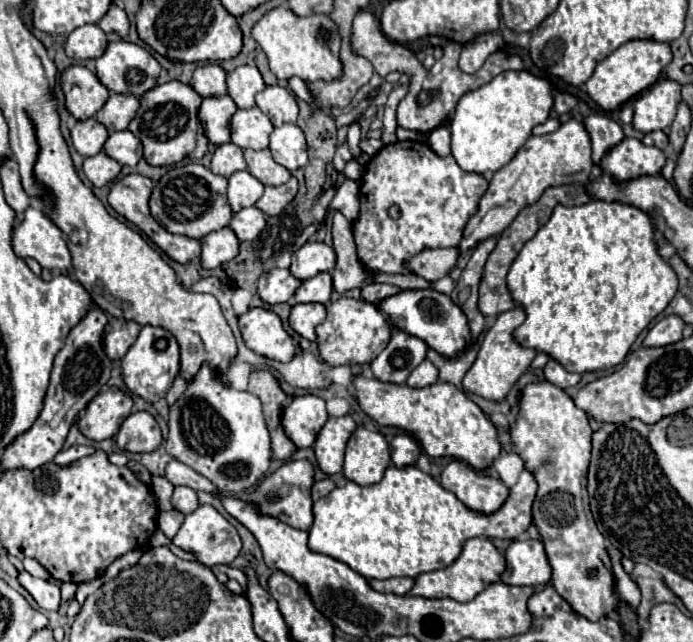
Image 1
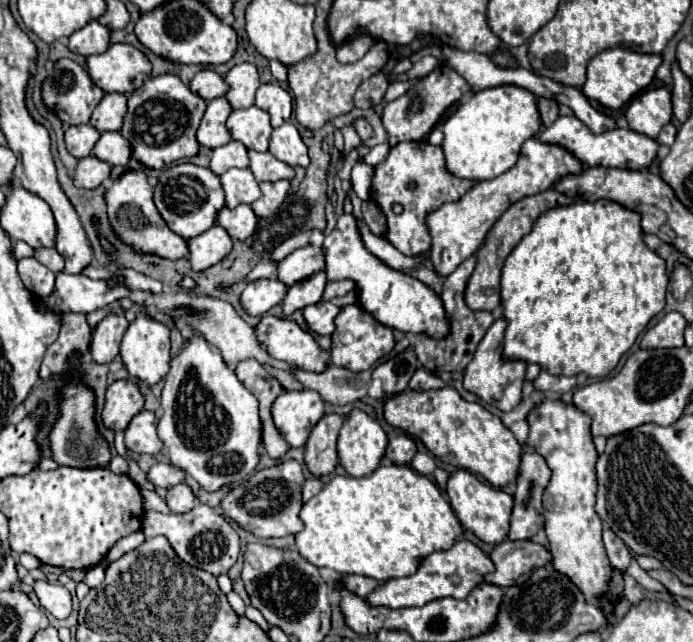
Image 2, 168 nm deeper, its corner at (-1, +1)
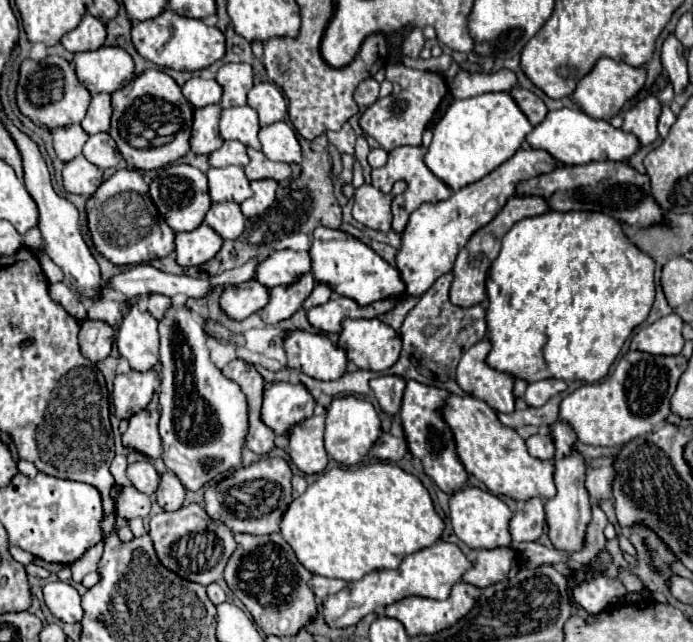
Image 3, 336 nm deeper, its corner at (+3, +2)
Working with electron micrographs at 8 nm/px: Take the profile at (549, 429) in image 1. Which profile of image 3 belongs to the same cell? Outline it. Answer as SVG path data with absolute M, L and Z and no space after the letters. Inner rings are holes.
M556 421L552 425L550 435L556 441L556 473L554 473L554 483L556 483L556 497L548 499L544 503L546 507L546 523L548 523L548 535L550 541L554 543L556 549L562 551L578 551L584 547L584 535L586 527L590 523L592 511L590 511L590 497L588 491L584 489L584 459L580 453L572 449L572 443L576 437L572 437L572 429L564 425L564 421Z

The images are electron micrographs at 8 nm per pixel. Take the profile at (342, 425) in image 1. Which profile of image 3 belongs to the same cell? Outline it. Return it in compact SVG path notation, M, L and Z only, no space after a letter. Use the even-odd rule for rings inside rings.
M316 413L292 425L284 437L288 441L284 451L302 473L314 475L324 471L328 463L324 449L324 413Z

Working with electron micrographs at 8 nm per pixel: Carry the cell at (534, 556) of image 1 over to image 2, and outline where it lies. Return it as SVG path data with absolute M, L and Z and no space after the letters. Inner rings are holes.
M504 540L492 550L490 558L496 570L494 574L486 576L486 582L502 588L508 588L510 580L518 580L520 576L528 576L534 570L548 566L552 560L550 552L532 540Z

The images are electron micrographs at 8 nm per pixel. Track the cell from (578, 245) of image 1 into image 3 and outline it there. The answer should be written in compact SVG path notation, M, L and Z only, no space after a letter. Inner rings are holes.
M546 211L518 221L502 239L502 251L486 281L486 325L492 349L486 363L514 379L594 383L608 375L624 341L640 325L654 301L654 259L624 235L620 221L604 213Z

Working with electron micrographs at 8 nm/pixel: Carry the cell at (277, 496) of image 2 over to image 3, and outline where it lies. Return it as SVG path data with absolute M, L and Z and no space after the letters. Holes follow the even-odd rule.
M262 457L252 465L240 467L230 473L220 483L204 491L206 513L212 519L222 521L232 533L250 533L250 535L270 535L280 531L280 517L284 509L292 503L290 487L292 471L288 463L280 457Z

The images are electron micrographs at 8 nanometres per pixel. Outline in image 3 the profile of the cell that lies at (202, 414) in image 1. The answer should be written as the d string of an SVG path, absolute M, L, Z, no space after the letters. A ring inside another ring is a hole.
M170 305L164 317L158 321L160 335L160 435L164 443L162 461L172 471L188 491L198 491L204 483L220 473L236 469L242 465L244 433L248 429L248 405L242 389L226 379L222 371L210 361L210 351L206 347L206 333L202 323L186 307Z

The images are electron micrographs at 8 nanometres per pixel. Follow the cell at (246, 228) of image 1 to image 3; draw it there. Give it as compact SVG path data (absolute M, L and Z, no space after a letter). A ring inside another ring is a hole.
M224 201L224 203L212 203L208 209L204 223L210 225L222 239L236 239L244 231L246 217L240 211L238 203Z

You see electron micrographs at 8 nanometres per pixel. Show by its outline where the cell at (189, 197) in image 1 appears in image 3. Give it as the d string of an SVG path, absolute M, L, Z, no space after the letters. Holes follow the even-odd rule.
M168 165L162 171L158 171L158 175L150 183L150 197L158 207L160 215L176 233L196 229L204 221L206 211L210 209L208 179L200 169L192 165Z

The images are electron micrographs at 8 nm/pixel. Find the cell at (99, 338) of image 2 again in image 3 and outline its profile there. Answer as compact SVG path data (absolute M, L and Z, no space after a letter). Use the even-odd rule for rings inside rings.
M86 321L80 329L80 349L92 363L104 361L112 351L114 329L104 321Z

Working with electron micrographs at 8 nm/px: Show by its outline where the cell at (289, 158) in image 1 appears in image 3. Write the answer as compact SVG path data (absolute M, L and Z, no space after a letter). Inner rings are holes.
M272 123L268 127L262 127L258 133L258 139L262 143L262 153L270 161L284 161L284 163L300 163L300 143L296 139L296 131L284 123Z

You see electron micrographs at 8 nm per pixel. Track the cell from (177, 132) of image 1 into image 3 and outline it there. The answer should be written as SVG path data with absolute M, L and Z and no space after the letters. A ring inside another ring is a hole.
M146 69L142 75L134 77L124 89L112 93L112 125L108 133L116 141L118 153L128 165L140 171L158 169L174 163L190 151L188 139L192 131L192 113L194 109L188 105L186 97L170 75L160 69ZM146 131L154 131L156 135L148 137L146 145L132 143Z

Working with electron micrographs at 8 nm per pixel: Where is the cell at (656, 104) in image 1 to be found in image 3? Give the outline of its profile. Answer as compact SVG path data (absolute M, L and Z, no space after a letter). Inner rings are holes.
M654 95L638 101L630 111L626 111L622 131L624 133L634 133L638 137L640 145L650 145L652 141L658 139L656 123L658 123L660 107L662 105Z

